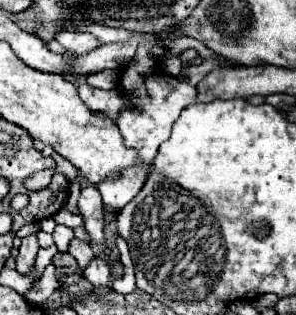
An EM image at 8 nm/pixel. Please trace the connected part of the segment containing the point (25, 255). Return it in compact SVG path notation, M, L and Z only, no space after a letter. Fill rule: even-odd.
M37 233L27 235L21 239L21 247L19 247L19 255L17 255L17 271L21 275L29 273L29 267L35 263L39 251L39 243L37 243Z

